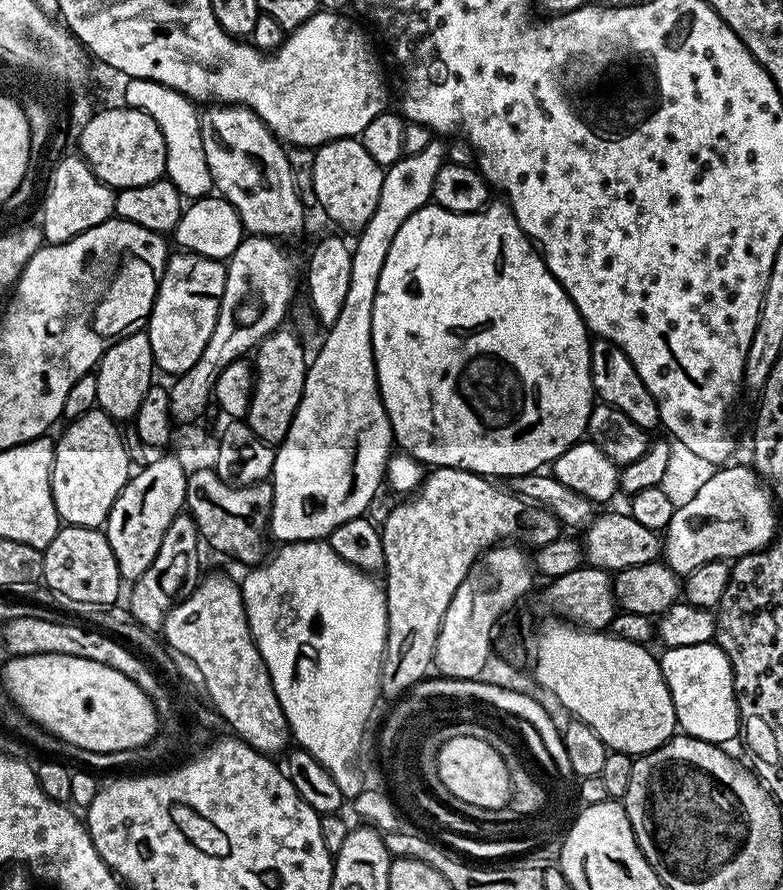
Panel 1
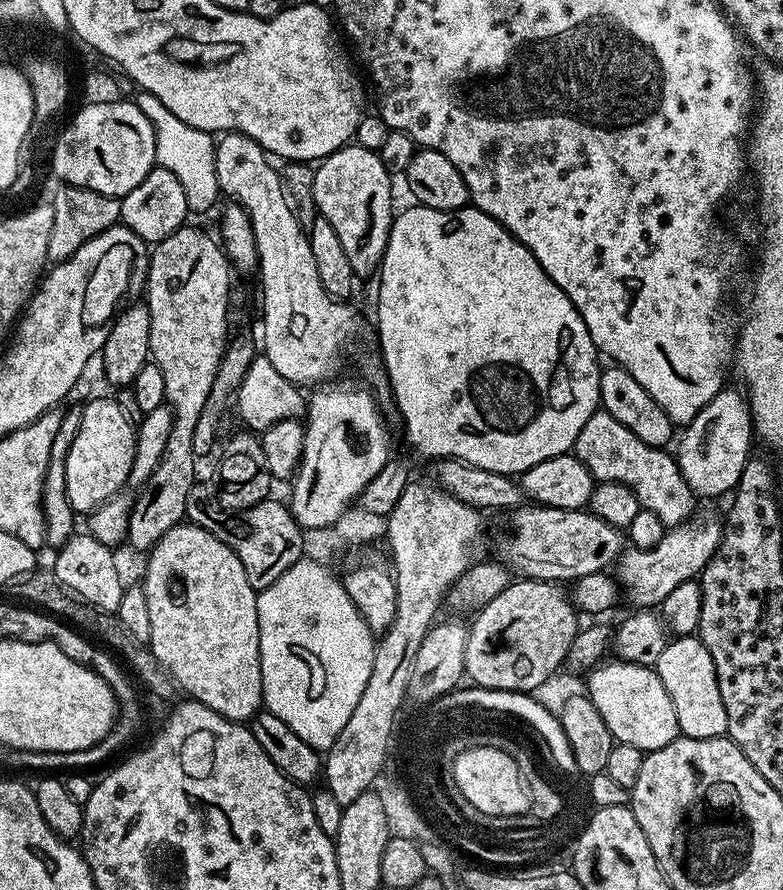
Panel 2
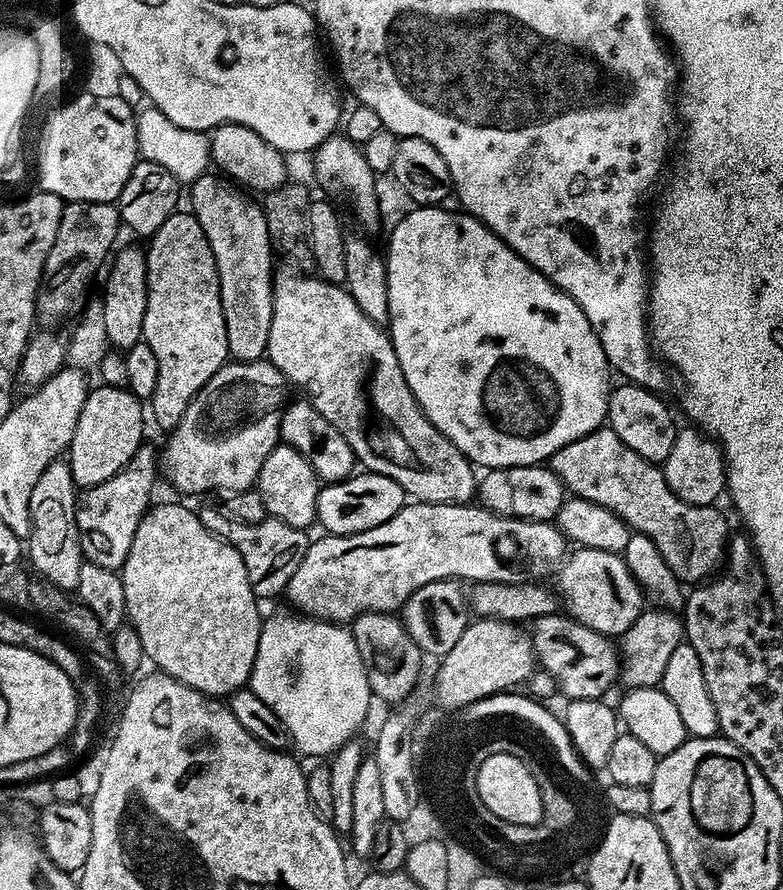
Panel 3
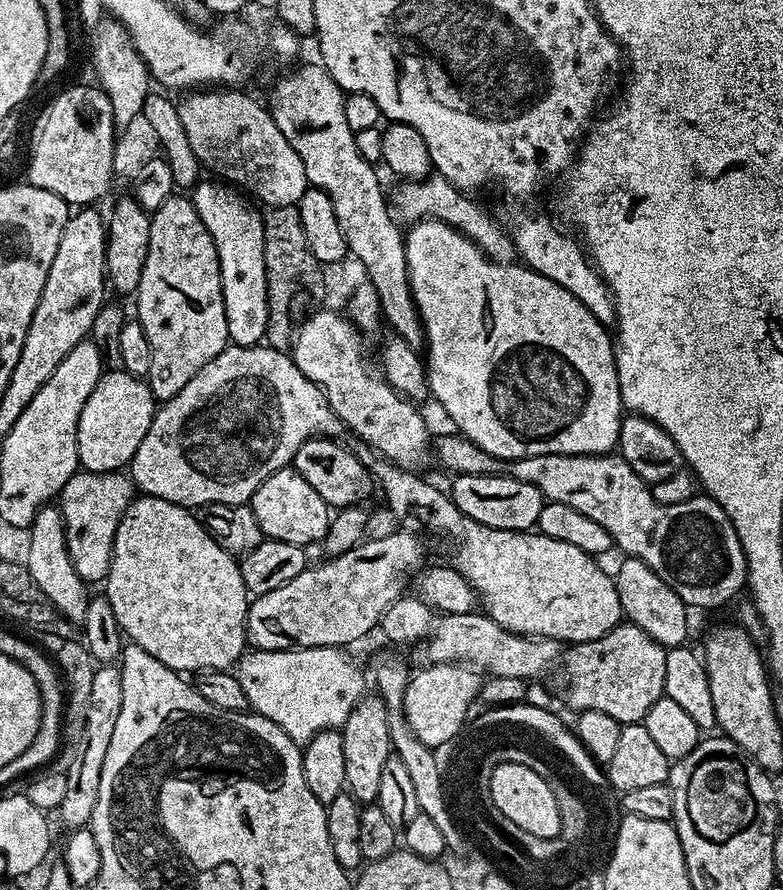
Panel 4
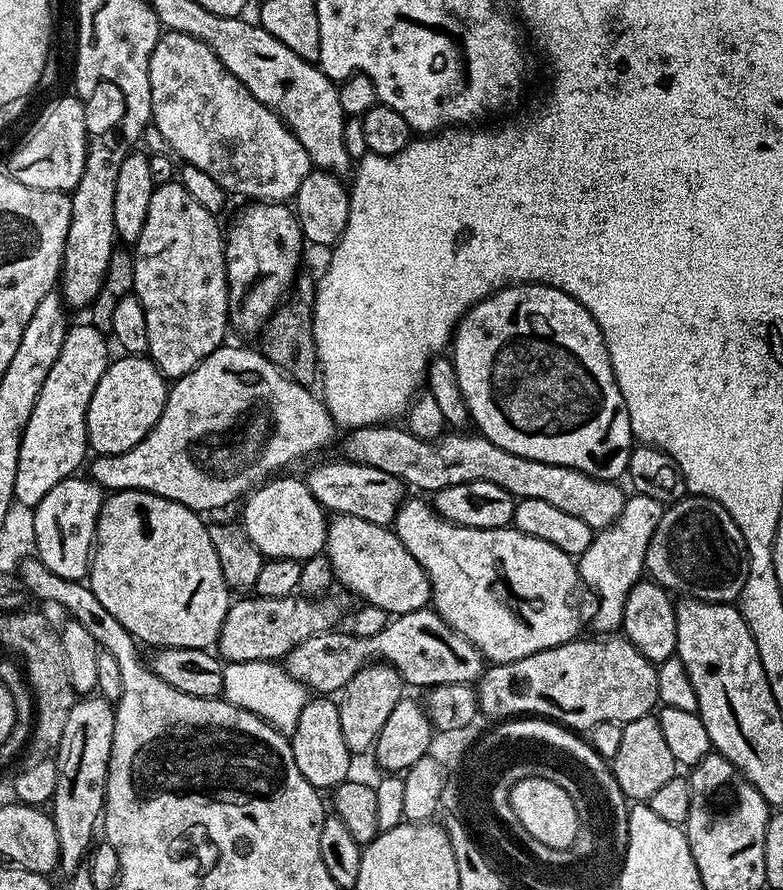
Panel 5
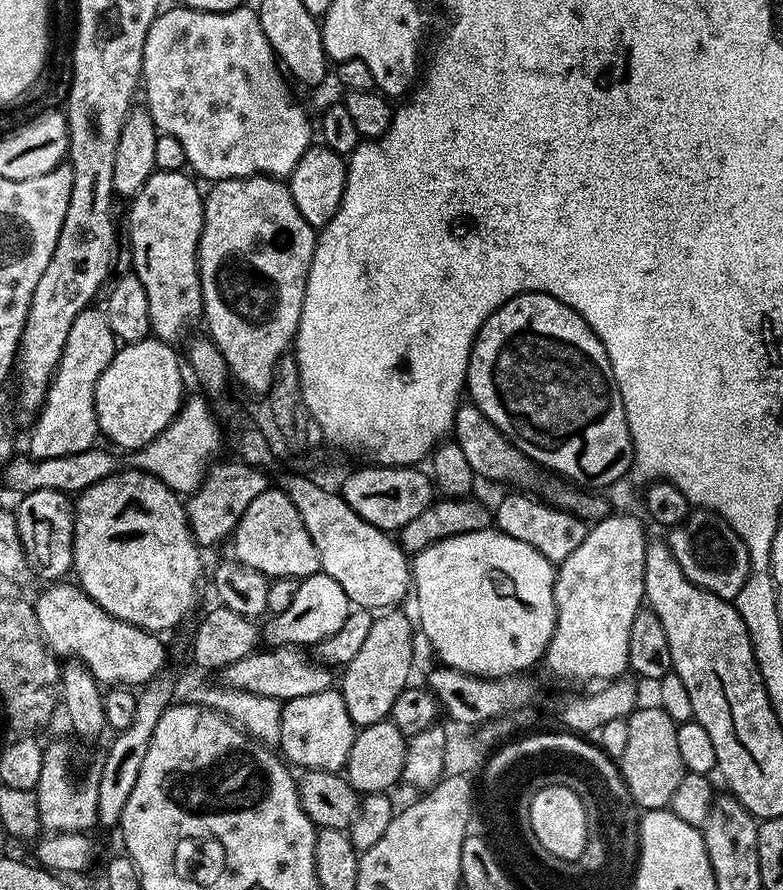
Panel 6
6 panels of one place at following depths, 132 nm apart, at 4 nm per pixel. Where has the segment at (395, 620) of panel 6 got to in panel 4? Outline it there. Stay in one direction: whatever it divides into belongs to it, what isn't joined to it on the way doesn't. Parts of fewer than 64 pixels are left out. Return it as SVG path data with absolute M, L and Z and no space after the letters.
M365 694L350 710L350 718L342 725L342 751L346 754L347 791L361 805L367 806L378 798L378 786L382 786L382 766L386 766L386 758L393 755L390 742L390 722L388 707L378 694Z

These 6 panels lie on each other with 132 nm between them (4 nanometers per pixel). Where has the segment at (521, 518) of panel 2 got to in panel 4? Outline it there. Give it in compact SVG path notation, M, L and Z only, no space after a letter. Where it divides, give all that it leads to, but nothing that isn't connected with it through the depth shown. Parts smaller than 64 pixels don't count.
M403 530L404 532L392 532L389 536L380 536L377 540L371 538L365 539L363 542L355 544L350 550L346 550L337 556L330 556L321 559L321 564L313 563L304 569L302 574L298 574L298 578L290 578L290 582L286 582L286 586L278 586L278 590L270 590L270 594L262 594L255 597L248 605L248 639L247 643L253 649L262 652L273 652L274 650L290 650L291 648L339 648L343 649L344 644L352 644L355 640L360 640L367 634L371 628L375 629L379 625L382 614L390 605L400 599L405 591L404 583L411 581L425 567L424 561L424 544L419 540L417 533L412 530Z

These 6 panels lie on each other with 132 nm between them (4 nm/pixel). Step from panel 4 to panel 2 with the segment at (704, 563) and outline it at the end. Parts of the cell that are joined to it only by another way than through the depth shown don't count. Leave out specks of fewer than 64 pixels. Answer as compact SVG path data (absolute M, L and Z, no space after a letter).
M597 410L582 426L582 434L578 434L574 455L590 470L593 481L605 484L618 482L622 486L630 486L638 498L641 509L658 514L669 529L680 524L687 524L697 511L698 497L690 490L686 478L682 478L682 470L676 465L676 457L671 451L646 446L642 438L638 438L614 414Z

